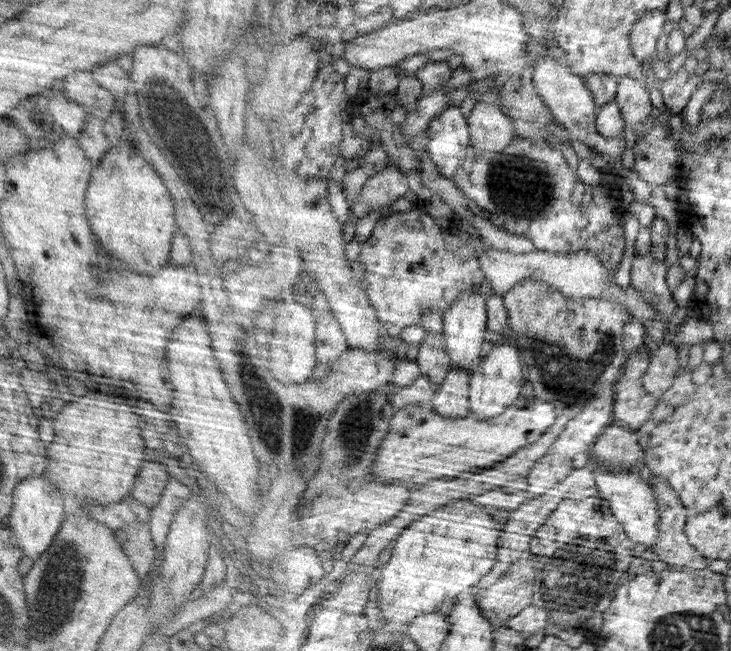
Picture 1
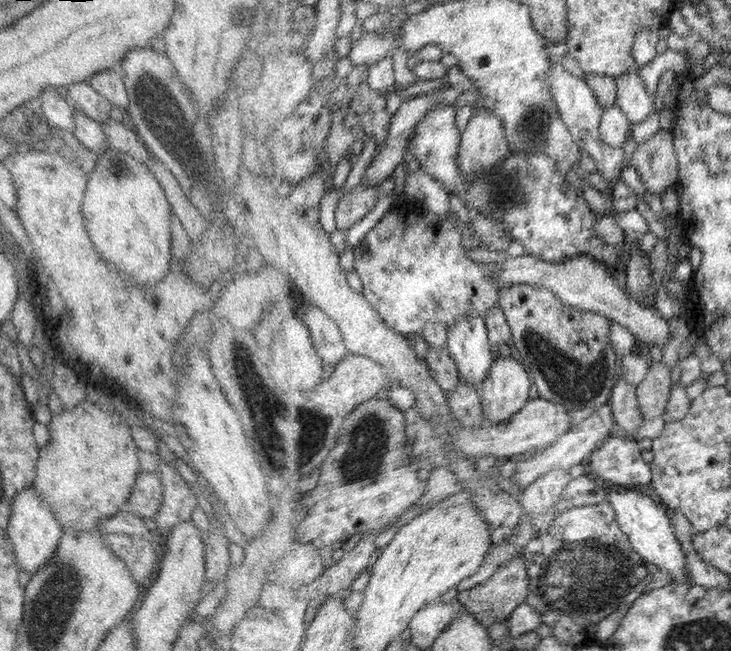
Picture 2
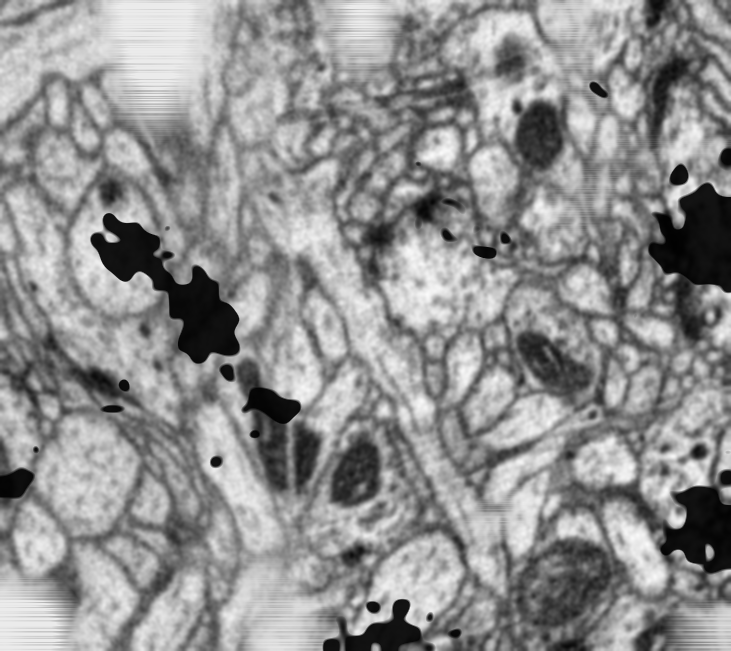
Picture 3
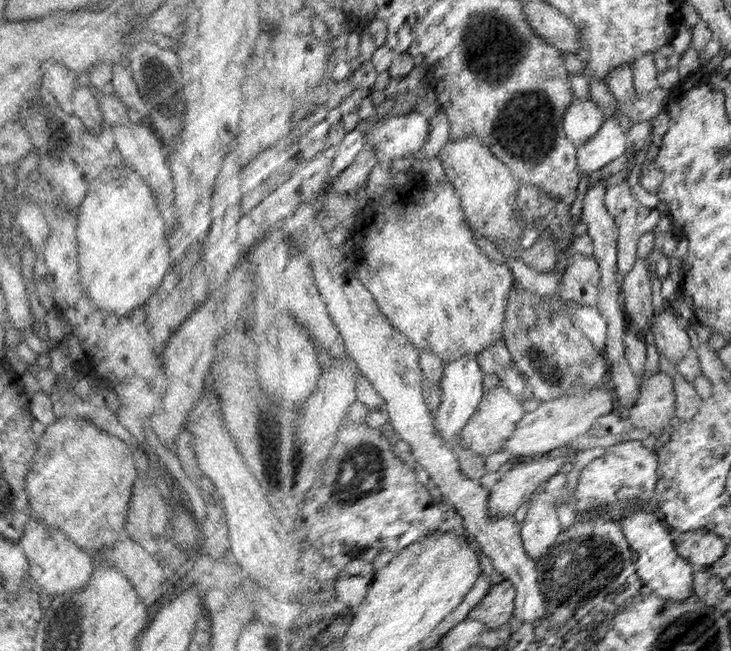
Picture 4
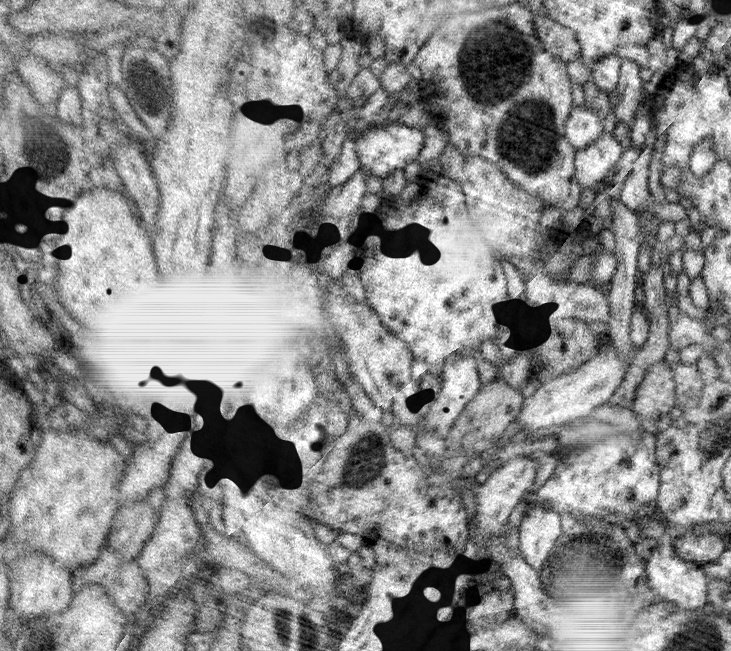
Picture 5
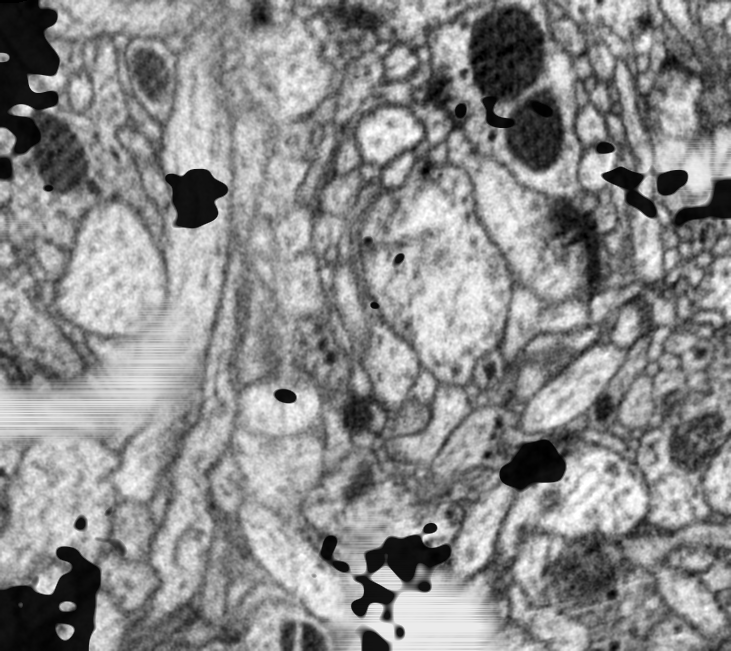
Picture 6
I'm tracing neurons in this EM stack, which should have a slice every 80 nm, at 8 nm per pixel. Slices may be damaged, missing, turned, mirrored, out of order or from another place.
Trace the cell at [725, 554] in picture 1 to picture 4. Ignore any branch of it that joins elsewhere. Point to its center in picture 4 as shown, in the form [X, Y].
[702, 547]

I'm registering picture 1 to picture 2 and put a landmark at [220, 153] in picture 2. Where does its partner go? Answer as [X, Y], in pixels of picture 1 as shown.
[225, 150]

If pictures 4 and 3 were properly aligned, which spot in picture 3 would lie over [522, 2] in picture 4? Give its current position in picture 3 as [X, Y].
[538, 11]

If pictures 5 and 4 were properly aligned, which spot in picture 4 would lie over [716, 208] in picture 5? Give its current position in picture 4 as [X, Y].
[697, 214]

